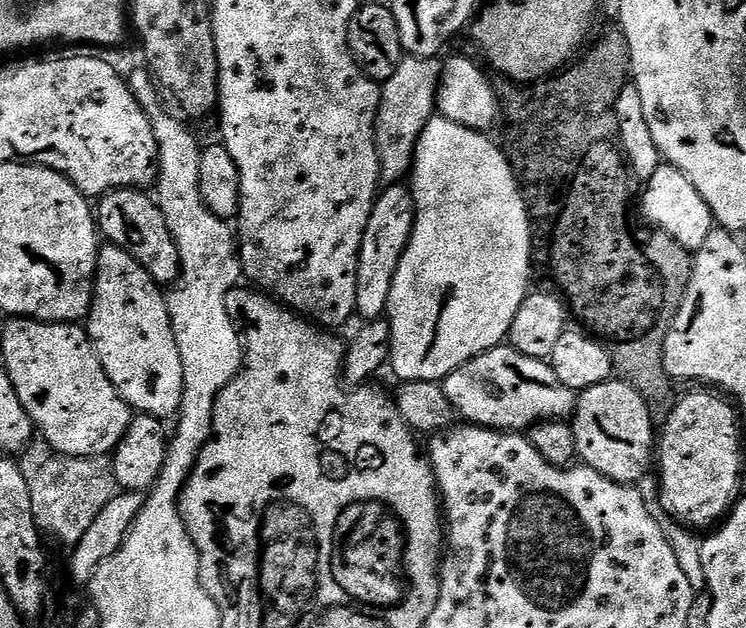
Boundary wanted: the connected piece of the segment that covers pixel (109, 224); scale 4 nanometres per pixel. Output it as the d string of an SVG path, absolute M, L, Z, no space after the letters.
M120 188L117 192L99 197L98 231L107 243L126 250L126 254L137 260L155 278L157 284L172 286L181 279L180 251L170 234L170 226L166 226L166 218L159 203L148 195L144 190Z

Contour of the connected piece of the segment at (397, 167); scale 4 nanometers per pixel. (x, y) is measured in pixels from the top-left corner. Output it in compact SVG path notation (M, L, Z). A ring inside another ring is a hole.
M405 55L398 70L394 70L394 78L383 81L380 109L376 115L376 149L380 159L380 179L385 185L399 185L411 173L416 144L438 112L436 91L440 88L441 71L439 59Z

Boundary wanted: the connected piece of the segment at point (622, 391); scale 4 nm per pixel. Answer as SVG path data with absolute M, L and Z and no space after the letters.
M619 378L590 387L577 397L576 409L572 415L576 455L585 466L610 478L619 484L635 485L647 474L654 462L656 430L652 426L651 407L632 386Z

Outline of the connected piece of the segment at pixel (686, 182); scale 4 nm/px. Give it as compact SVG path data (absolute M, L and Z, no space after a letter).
M664 162L643 185L642 194L643 190L644 216L653 224L651 227L670 234L677 246L683 250L685 248L688 254L695 254L711 234L714 221L710 206L704 201L702 194L694 190L690 178L682 174L682 170Z

